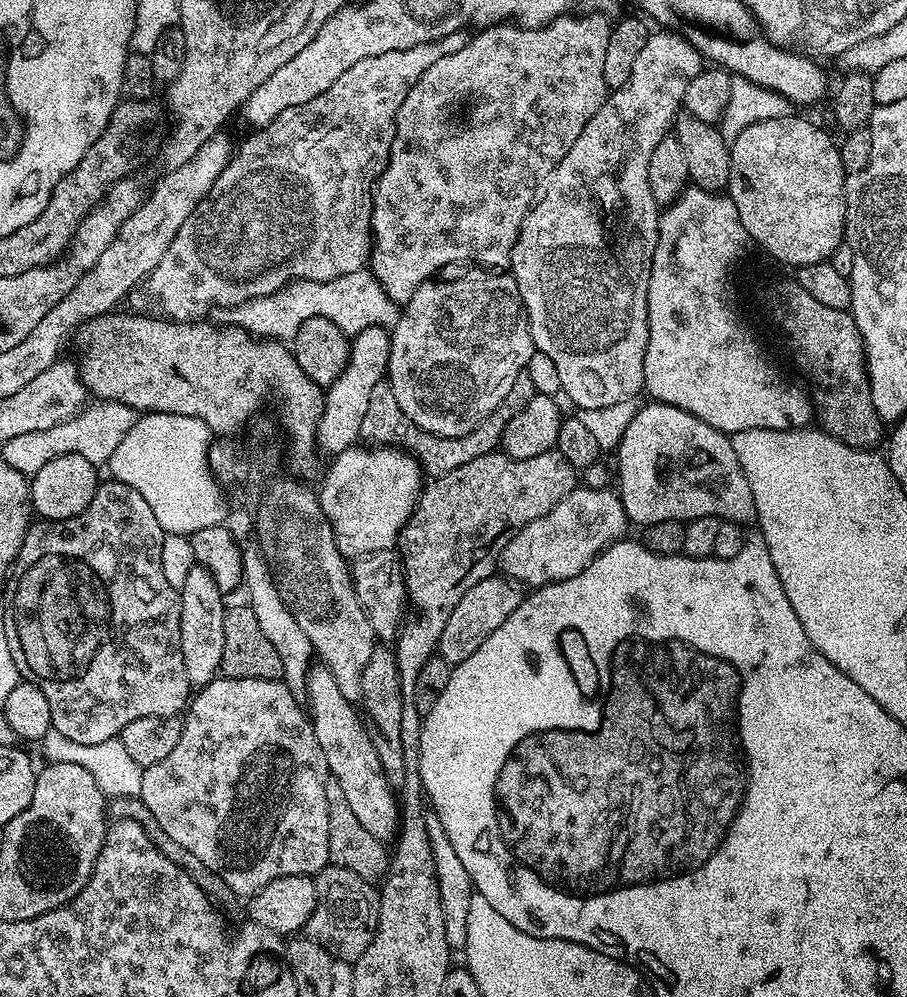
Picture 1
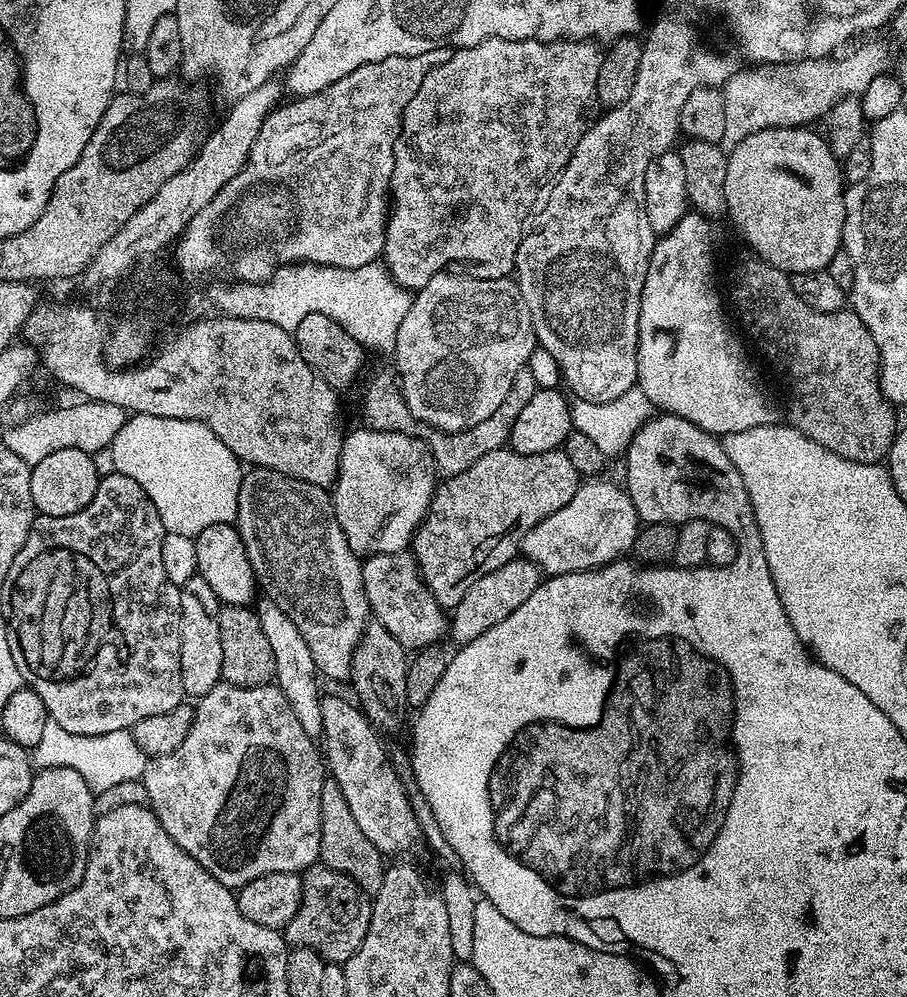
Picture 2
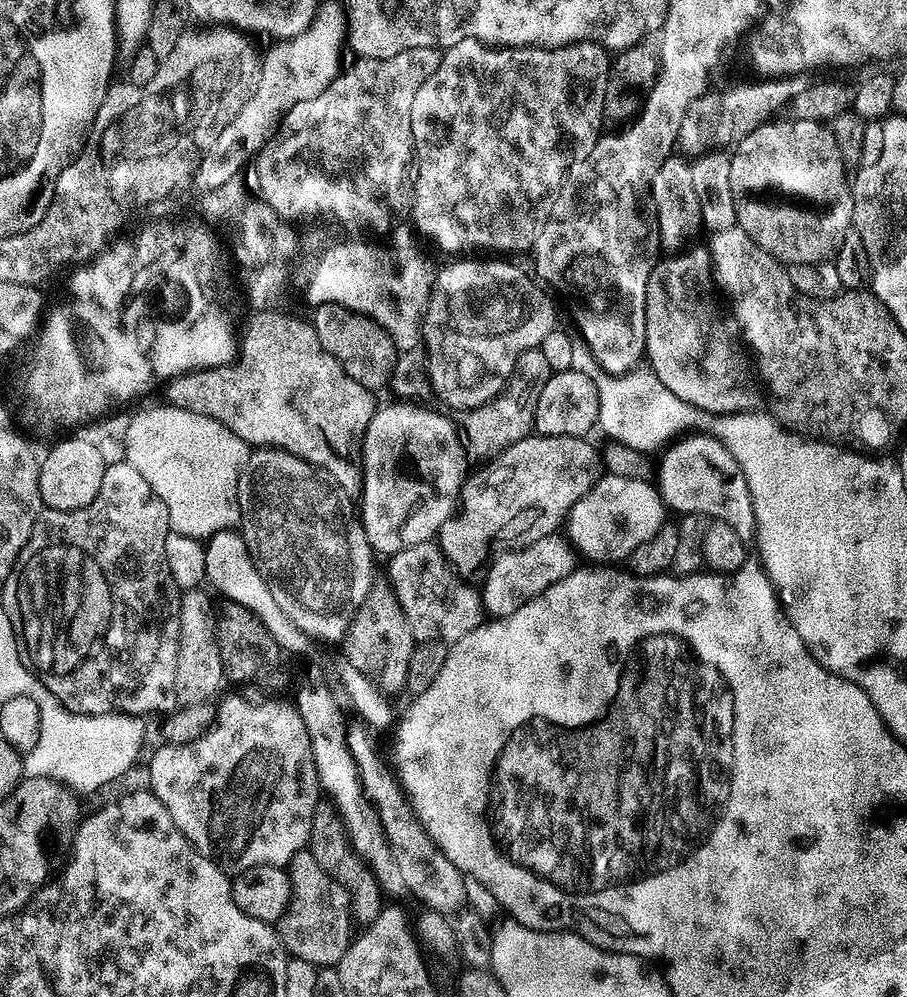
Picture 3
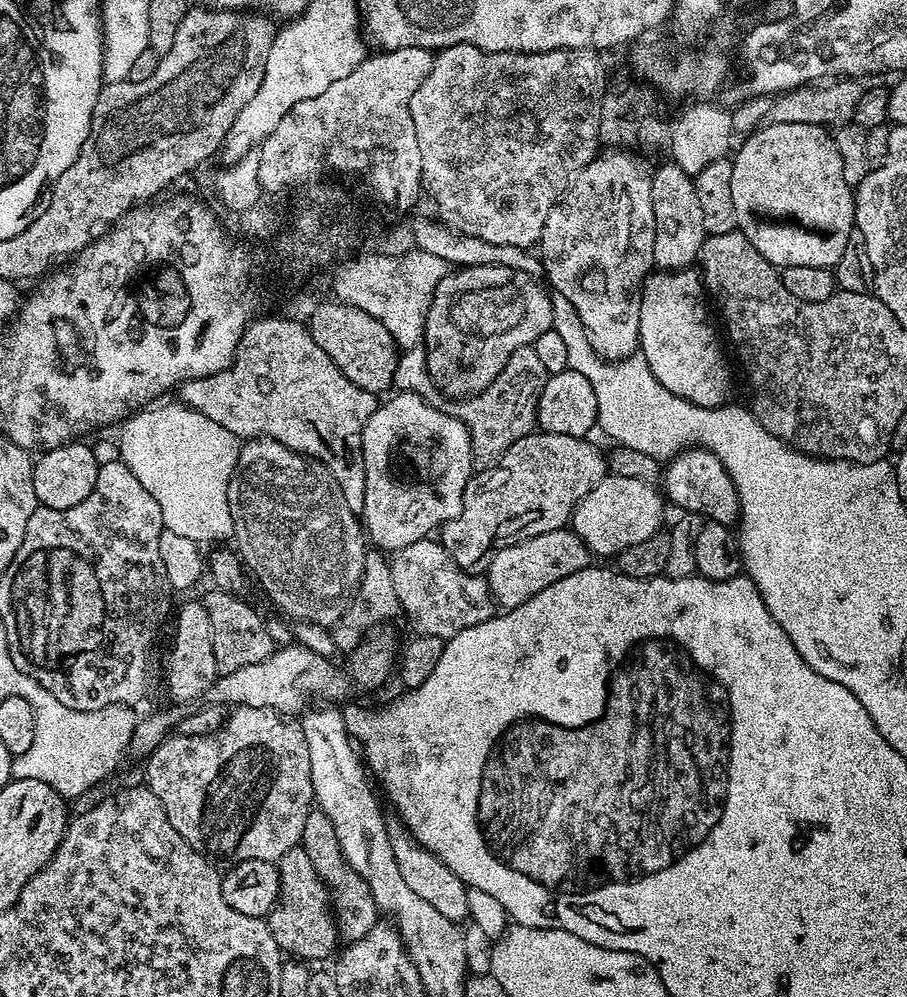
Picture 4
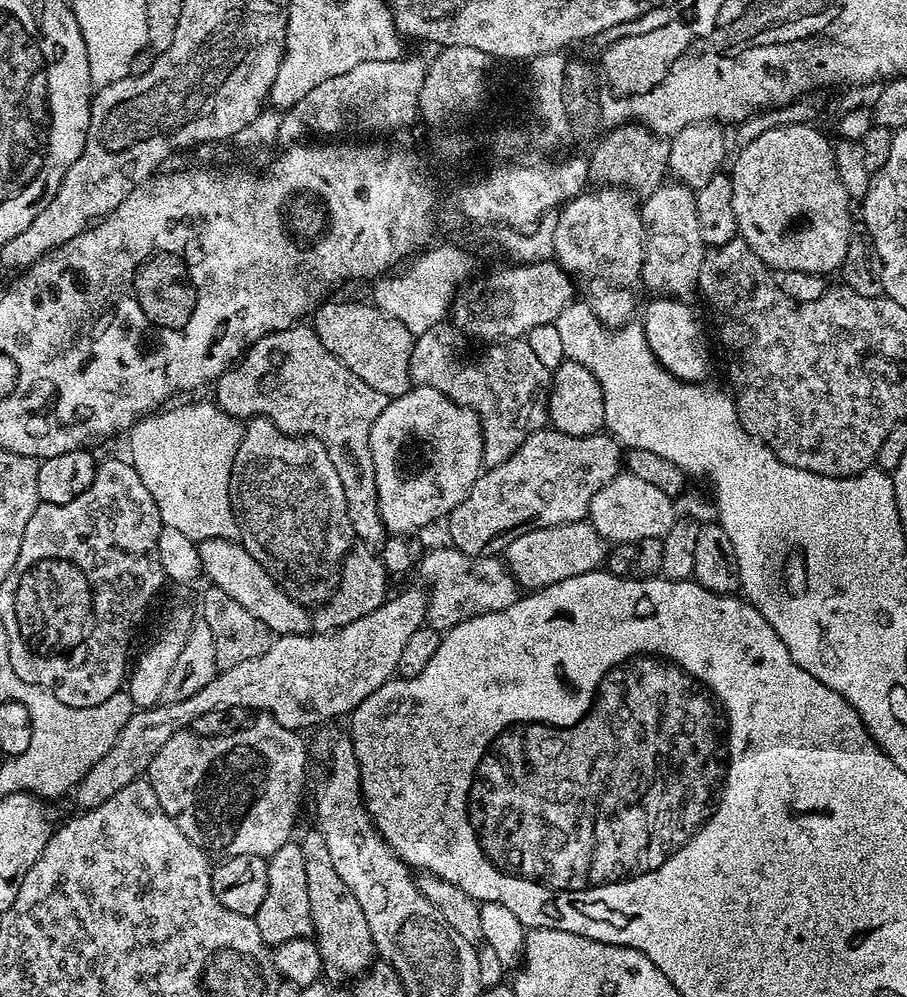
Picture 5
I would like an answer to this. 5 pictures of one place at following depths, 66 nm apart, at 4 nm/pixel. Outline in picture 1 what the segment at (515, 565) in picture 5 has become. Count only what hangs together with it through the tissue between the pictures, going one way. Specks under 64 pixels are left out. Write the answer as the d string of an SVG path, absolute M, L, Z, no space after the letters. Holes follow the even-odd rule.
M500 574L487 576L485 580L478 582L478 586L470 586L470 590L462 594L458 606L454 606L454 614L446 618L446 626L442 626L438 655L453 666L466 662L466 658L470 658L470 654L474 654L474 650L482 646L487 636L494 634L494 630L498 630L498 626L502 626L502 622L506 622L506 618L510 618L514 610L518 610L522 599L522 592L519 590L521 591L511 579Z

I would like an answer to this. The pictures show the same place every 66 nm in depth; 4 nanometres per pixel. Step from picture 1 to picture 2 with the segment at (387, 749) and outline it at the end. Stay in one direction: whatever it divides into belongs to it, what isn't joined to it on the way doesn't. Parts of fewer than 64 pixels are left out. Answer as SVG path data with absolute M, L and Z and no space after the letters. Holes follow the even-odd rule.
M377 622L369 623L352 659L350 685L352 684L356 691L355 699L368 721L385 733L394 731L403 722L404 715L409 715L410 712L406 698L406 670L409 659L409 653L400 645L398 638L390 635L383 625Z

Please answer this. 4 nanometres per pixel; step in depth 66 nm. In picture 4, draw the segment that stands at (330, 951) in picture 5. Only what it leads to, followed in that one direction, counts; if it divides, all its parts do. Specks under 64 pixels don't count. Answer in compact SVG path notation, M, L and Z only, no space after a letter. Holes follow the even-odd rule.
M313 810L309 814L300 844L310 857L310 862L314 862L314 870L323 878L334 897L334 915L339 935L343 939L345 936L348 942L362 939L378 923L378 909L364 879L352 871L346 862L342 846L338 846L338 834L334 834L334 826L330 826L330 818L326 818L324 812Z

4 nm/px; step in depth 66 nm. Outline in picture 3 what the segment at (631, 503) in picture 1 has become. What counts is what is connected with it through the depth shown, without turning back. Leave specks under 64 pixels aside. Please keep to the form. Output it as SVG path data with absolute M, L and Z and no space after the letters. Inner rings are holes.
M688 434L685 440L672 444L664 452L660 460L660 469L656 472L655 483L658 485L660 499L664 502L665 509L676 511L676 514L689 516L690 514L702 514L709 521L721 520L726 526L732 527L738 538L745 542L751 541L756 534L756 519L754 518L754 506L750 498L750 490L746 486L746 478L732 455L726 450L724 444L718 443L711 434Z

